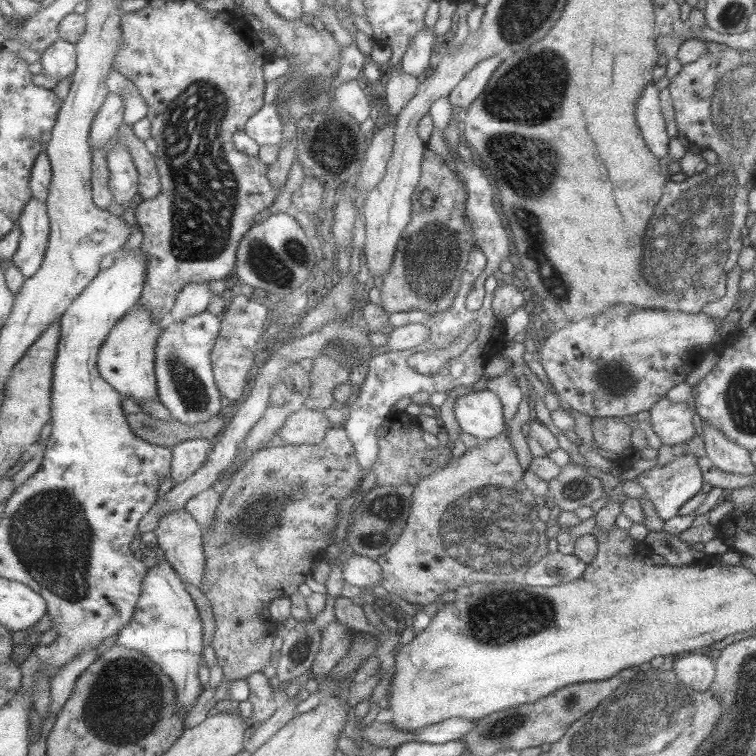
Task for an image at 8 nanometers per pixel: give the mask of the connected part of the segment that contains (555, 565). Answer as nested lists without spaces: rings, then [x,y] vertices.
[[[559,550],[542,557],[538,563],[531,565],[521,578],[528,586],[556,586],[574,582],[586,570],[586,564],[574,554],[562,554]]]

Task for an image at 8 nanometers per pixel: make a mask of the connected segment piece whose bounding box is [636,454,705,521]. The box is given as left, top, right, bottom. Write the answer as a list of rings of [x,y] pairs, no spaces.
[[[689,454],[680,455],[665,466],[656,465],[654,468],[640,473],[636,476],[636,481],[638,481],[638,485],[642,485],[646,489],[646,498],[653,503],[658,516],[664,521],[678,515],[679,508],[698,494],[705,483],[702,469],[698,467],[698,457]]]

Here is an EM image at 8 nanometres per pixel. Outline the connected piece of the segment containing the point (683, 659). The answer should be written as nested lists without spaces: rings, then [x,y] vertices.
[[[706,651],[686,653],[688,656],[679,656],[673,670],[681,682],[694,688],[696,692],[709,690],[716,676],[716,662],[714,664]]]

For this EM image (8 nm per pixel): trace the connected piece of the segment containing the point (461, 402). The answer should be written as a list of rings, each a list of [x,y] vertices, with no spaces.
[[[488,389],[460,395],[453,406],[462,431],[479,440],[498,437],[506,429],[500,398]]]

